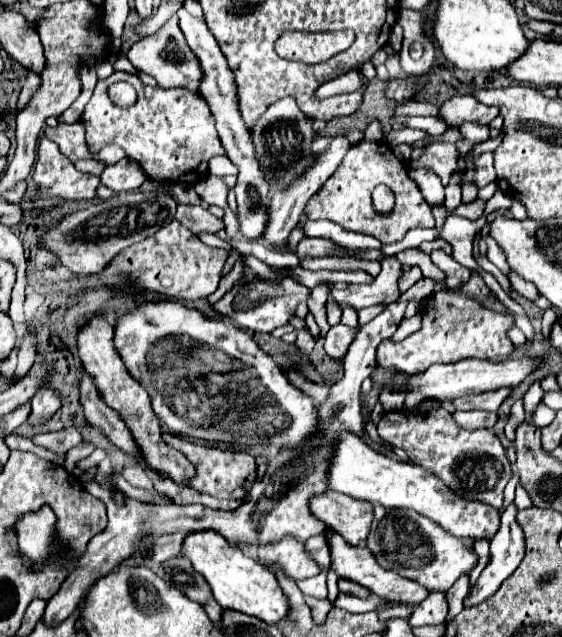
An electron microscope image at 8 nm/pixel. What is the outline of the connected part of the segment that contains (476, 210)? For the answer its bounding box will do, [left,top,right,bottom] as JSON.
[447,200,485,220]

